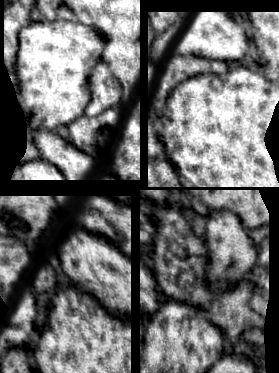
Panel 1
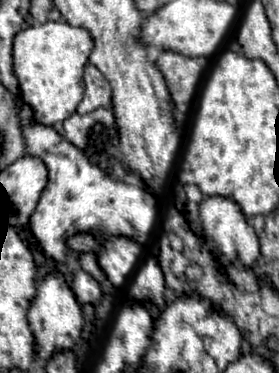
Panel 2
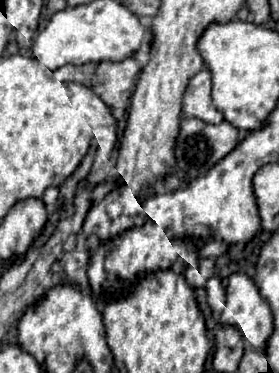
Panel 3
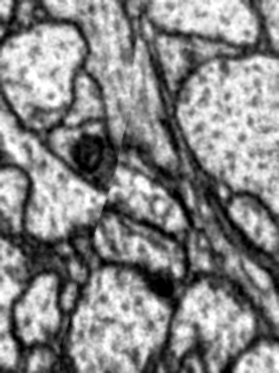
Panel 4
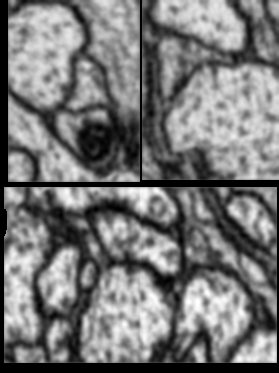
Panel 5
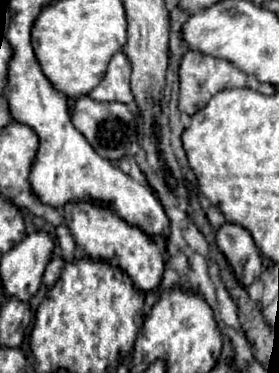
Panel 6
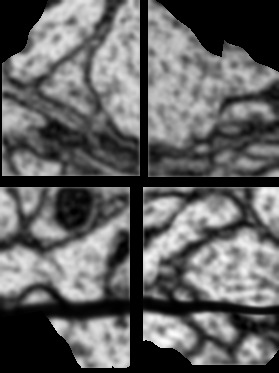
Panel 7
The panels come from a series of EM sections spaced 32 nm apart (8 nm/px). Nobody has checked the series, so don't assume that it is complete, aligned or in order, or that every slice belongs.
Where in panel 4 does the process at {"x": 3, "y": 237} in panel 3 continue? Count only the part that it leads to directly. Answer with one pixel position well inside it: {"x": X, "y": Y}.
{"x": 252, "y": 218}

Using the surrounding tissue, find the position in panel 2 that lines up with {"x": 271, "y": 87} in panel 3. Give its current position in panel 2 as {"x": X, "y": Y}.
{"x": 33, "y": 82}

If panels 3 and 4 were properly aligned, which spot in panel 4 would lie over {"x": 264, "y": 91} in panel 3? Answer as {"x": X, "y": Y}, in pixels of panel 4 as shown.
{"x": 19, "y": 94}

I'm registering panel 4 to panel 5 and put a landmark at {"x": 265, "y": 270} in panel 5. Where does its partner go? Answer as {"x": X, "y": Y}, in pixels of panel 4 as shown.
{"x": 269, "y": 274}

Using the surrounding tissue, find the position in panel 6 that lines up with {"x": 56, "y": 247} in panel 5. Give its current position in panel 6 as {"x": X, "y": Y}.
{"x": 25, "y": 238}

